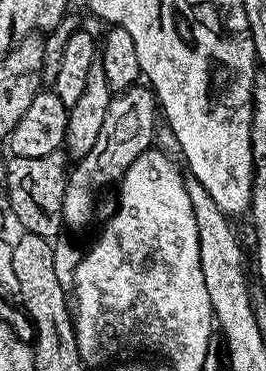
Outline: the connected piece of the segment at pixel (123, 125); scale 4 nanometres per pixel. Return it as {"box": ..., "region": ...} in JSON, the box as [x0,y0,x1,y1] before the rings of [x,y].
{"box":[61,84,157,232],"region":[[[146,84],[130,85],[128,89],[116,92],[112,96],[97,143],[93,143],[93,151],[78,158],[67,174],[65,199],[61,203],[63,229],[66,232],[81,232],[95,213],[95,200],[98,199],[99,192],[106,185],[114,186],[122,182],[125,171],[133,167],[133,163],[146,149],[152,148],[157,132],[155,113],[157,117],[155,90]]]}

